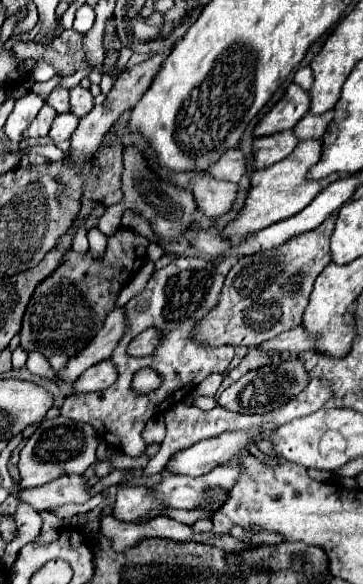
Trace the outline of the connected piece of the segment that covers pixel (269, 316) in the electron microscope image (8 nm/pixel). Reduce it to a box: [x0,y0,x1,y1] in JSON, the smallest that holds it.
[192,213,336,347]

